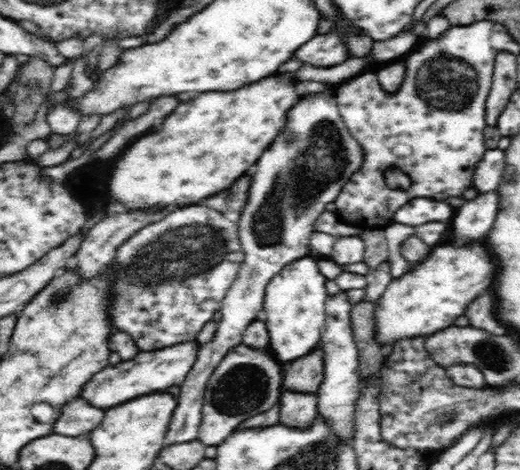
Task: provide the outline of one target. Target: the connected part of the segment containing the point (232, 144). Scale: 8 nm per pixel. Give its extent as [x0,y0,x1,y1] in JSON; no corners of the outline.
[110,74,302,213]

